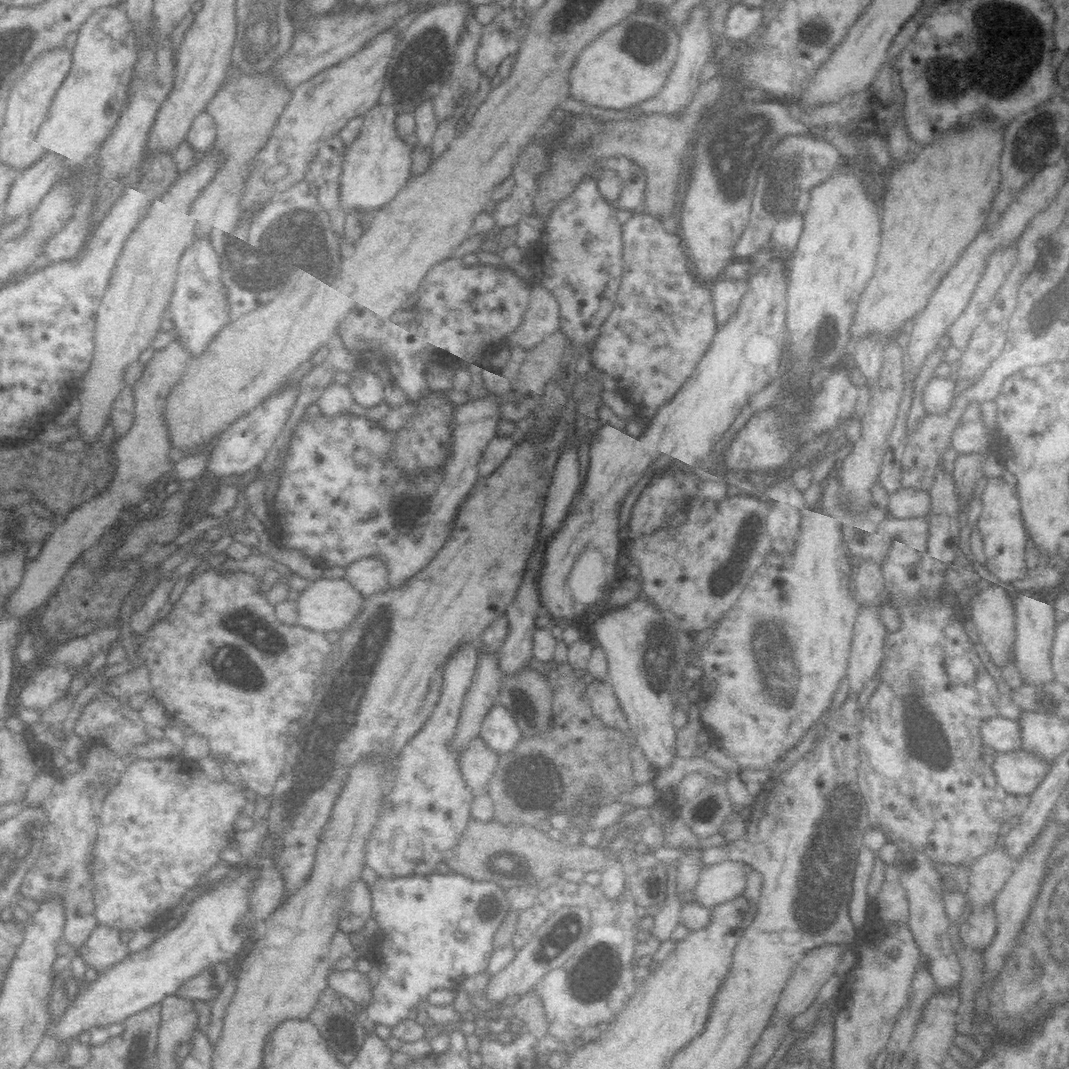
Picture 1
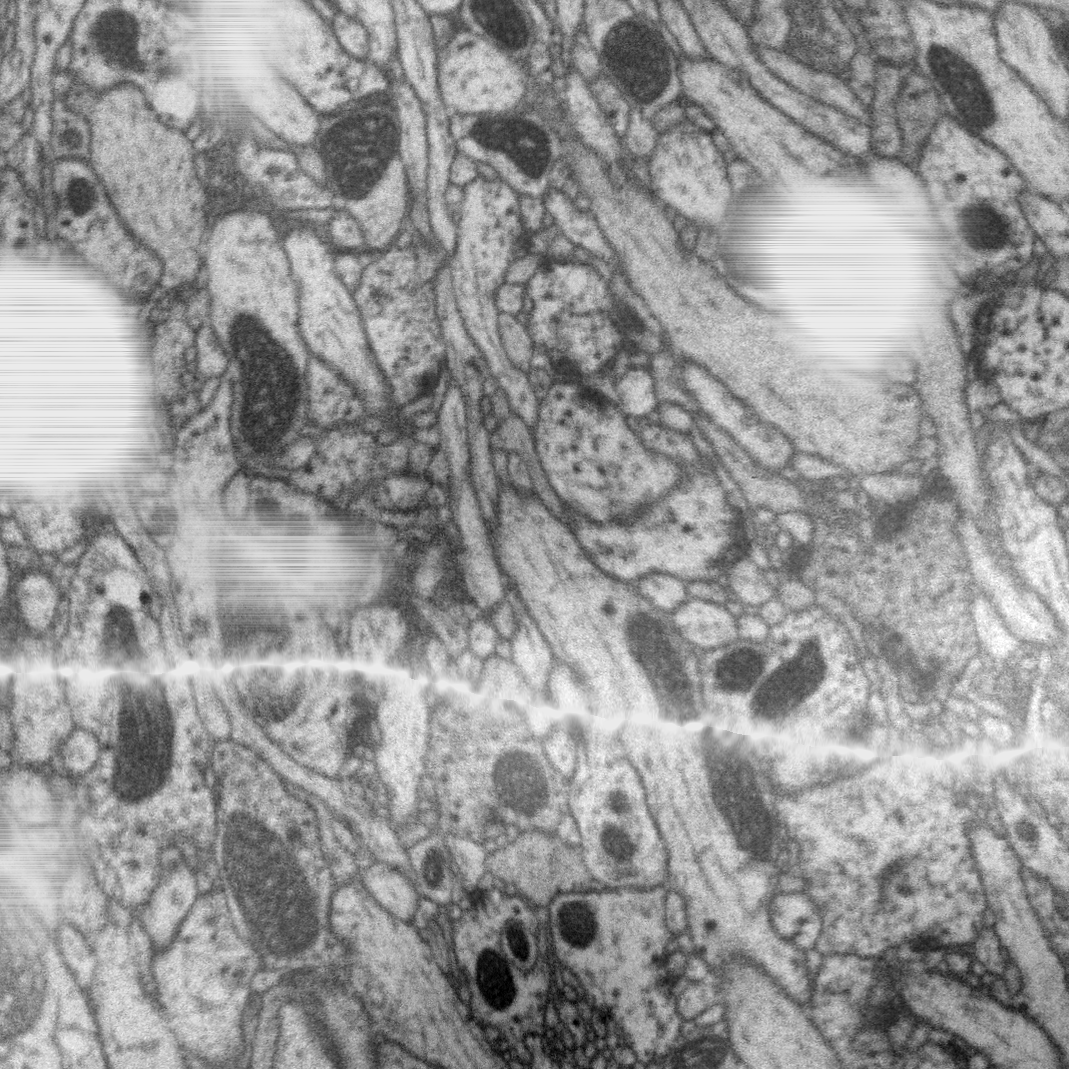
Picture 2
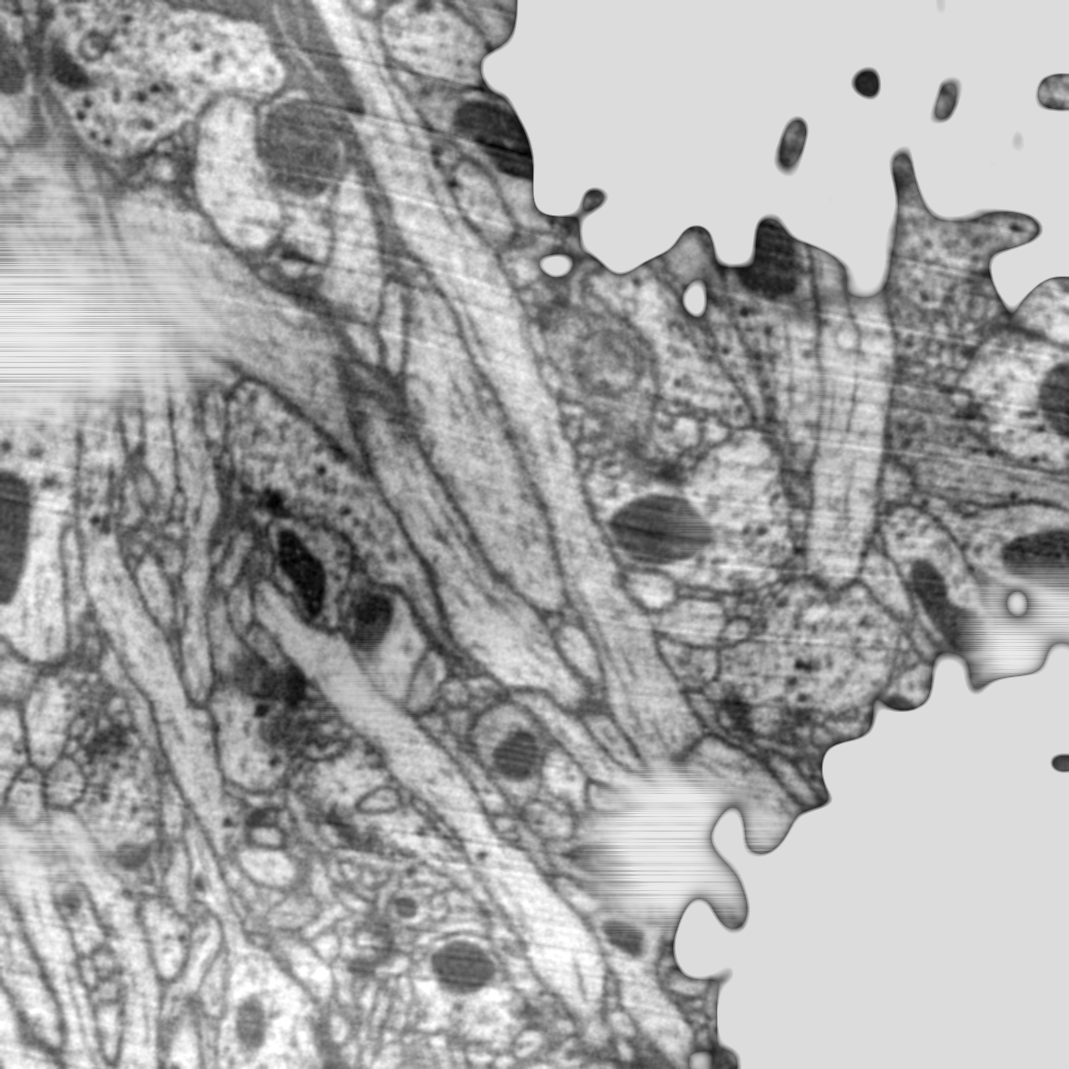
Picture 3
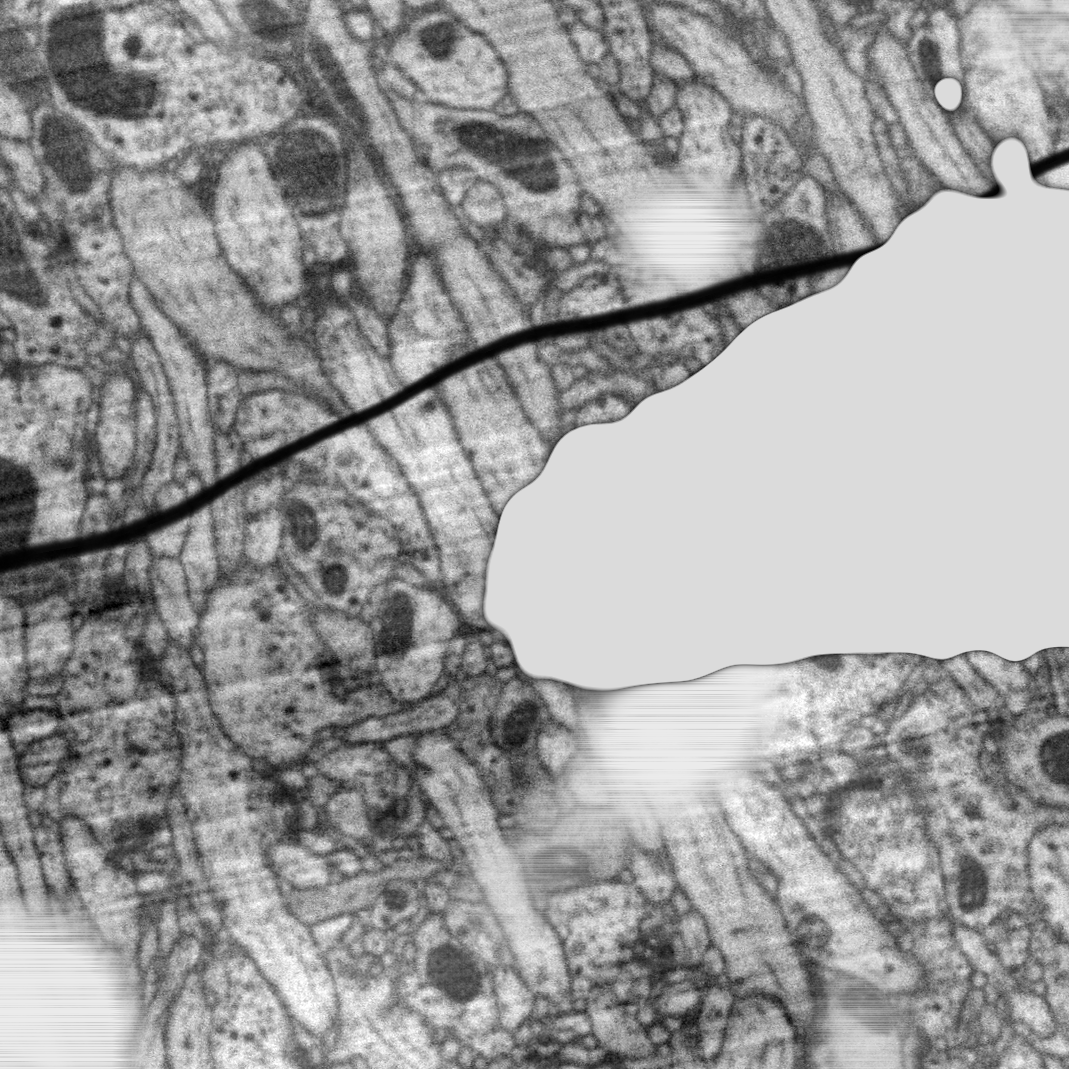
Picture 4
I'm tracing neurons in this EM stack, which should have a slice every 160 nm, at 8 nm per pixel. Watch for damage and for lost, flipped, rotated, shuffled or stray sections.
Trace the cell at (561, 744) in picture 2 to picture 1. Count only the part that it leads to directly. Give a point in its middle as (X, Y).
(478, 761)

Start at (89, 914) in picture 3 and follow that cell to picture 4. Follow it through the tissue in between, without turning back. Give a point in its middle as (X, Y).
(48, 842)

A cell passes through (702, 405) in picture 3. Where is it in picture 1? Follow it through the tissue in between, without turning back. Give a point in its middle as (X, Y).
(464, 314)

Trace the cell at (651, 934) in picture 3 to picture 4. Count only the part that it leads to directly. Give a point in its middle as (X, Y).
(619, 1033)

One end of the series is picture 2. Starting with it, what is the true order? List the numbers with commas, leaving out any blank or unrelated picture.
2, 1, 4, 3

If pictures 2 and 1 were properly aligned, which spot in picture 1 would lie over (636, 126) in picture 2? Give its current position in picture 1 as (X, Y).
(417, 144)

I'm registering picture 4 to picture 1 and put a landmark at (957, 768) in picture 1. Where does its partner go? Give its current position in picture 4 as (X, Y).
(89, 762)

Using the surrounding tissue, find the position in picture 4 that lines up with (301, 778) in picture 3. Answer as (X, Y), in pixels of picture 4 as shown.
(310, 756)

